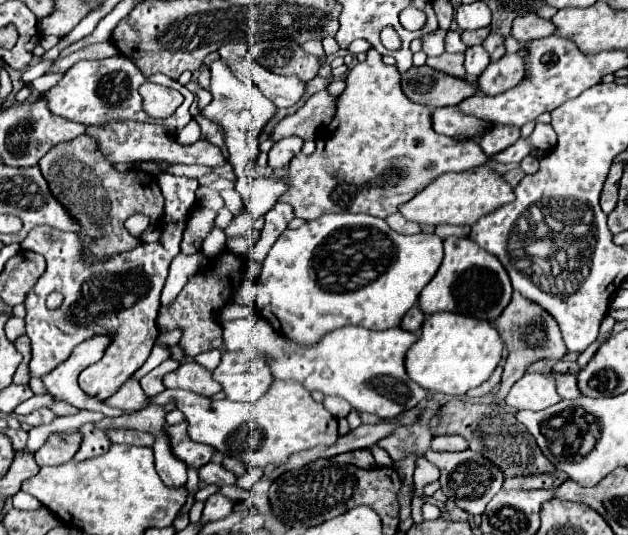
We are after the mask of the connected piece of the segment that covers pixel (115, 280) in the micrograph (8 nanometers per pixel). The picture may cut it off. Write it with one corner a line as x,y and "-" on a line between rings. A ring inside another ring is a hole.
161,173
159,187
165,197
161,239
157,243
143,243
141,247
117,255
105,263
91,267
81,263
83,249
79,245
77,233
65,233
49,227
35,227
29,231
21,247
41,253
47,259
47,271
25,299
27,335
33,345
33,359
29,363
31,377
43,379
57,365
67,361
79,343
95,335
107,335
111,337
111,343
105,349
101,361
93,363
85,369
85,373
79,375
79,387
87,395
105,401
107,397
115,395
119,387
145,363
159,335
155,317
161,305
161,289
165,285
169,265
179,253
185,219
195,205
195,189
199,183
189,177
173,177
169,173
-
53,291
63,295
63,303
57,309
49,309
45,305
47,295

